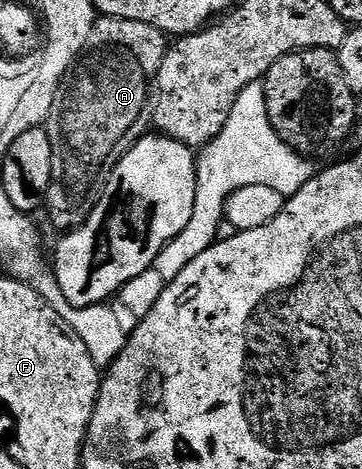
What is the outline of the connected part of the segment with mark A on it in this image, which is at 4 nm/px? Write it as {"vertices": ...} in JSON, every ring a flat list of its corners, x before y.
{"vertices":[[99,16,94,22,90,37,86,40,86,49,81,57,73,66,72,72,69,74,68,80,65,82,64,88,60,93,60,100,57,102,56,108,50,114,49,120,46,121,44,128,46,134,50,137,52,143,52,179,50,186,46,192,45,212,50,212,50,221,56,228,61,231,69,231,71,229,79,229,88,219,88,215,92,215,92,211,96,207,96,203,102,194,102,188,106,185,106,180,112,175,112,171,116,167,116,163,120,163,120,159,124,159,124,155,130,148,135,145,141,137,147,136,148,130,151,128,154,120,154,110,152,108,152,86,157,82,158,72,162,66,162,61,166,58,168,48,167,34,161,33,156,27,152,27,148,23,136,23,135,21,120,21,116,17]]}

